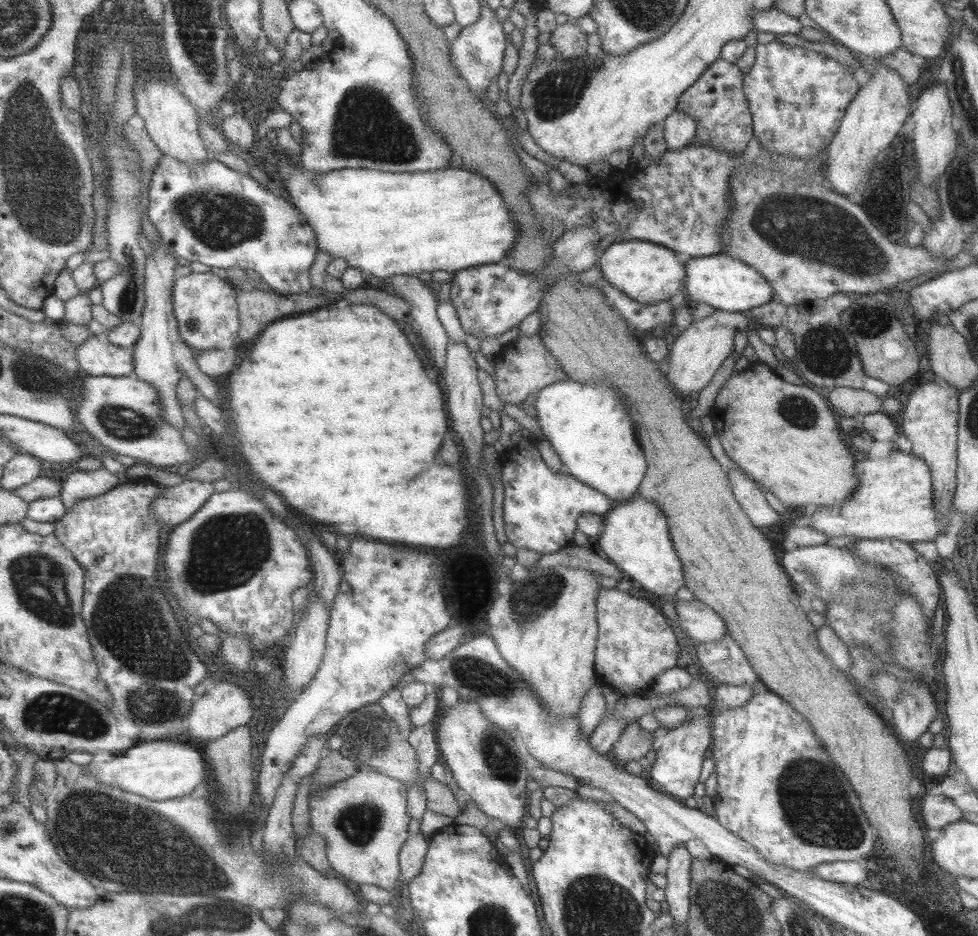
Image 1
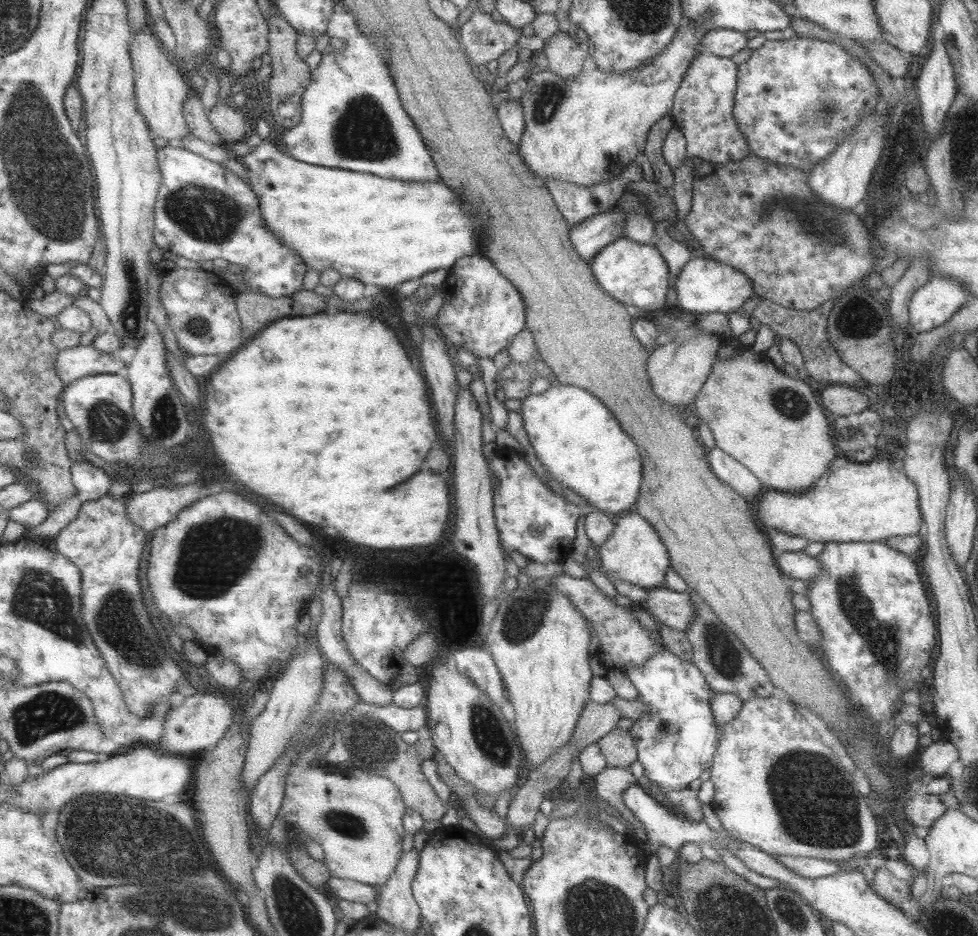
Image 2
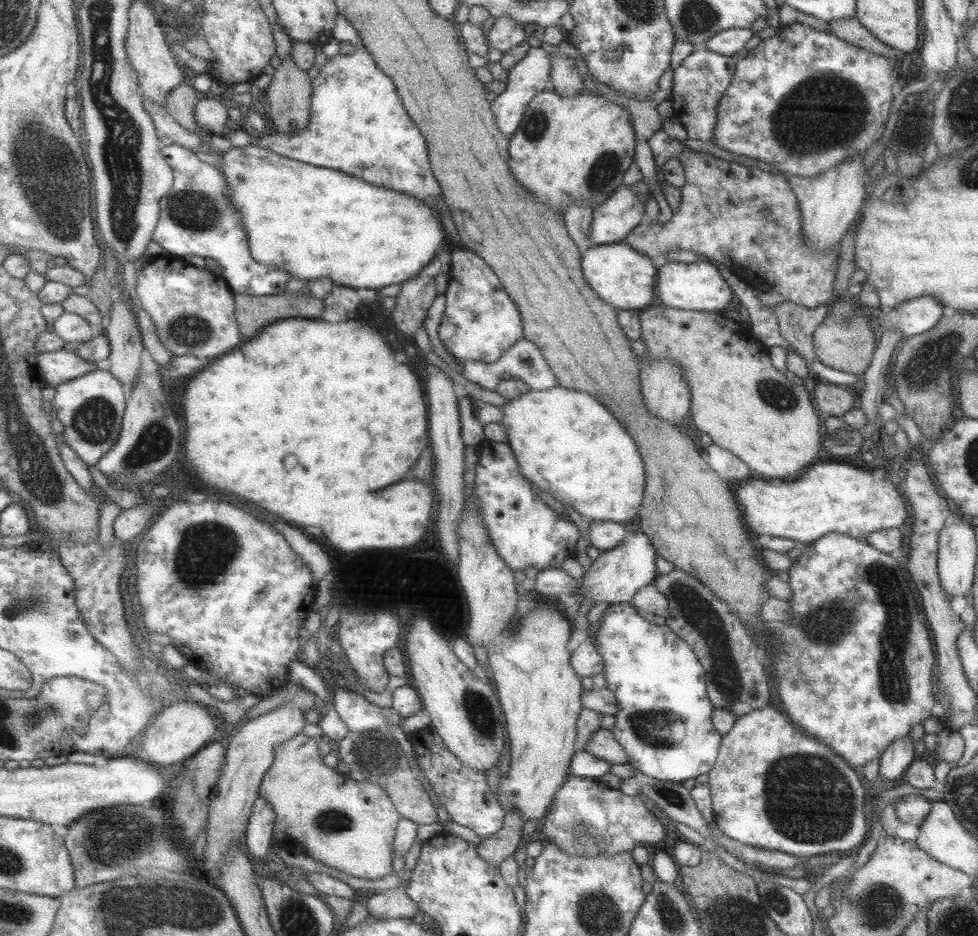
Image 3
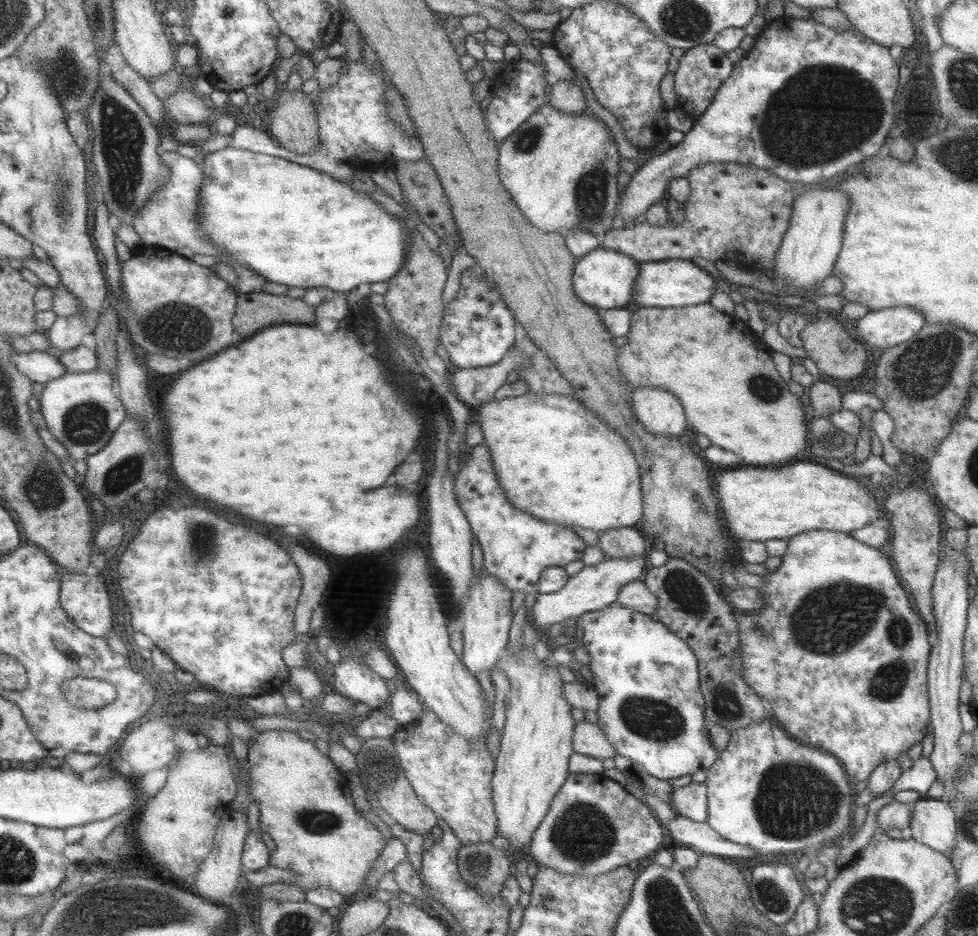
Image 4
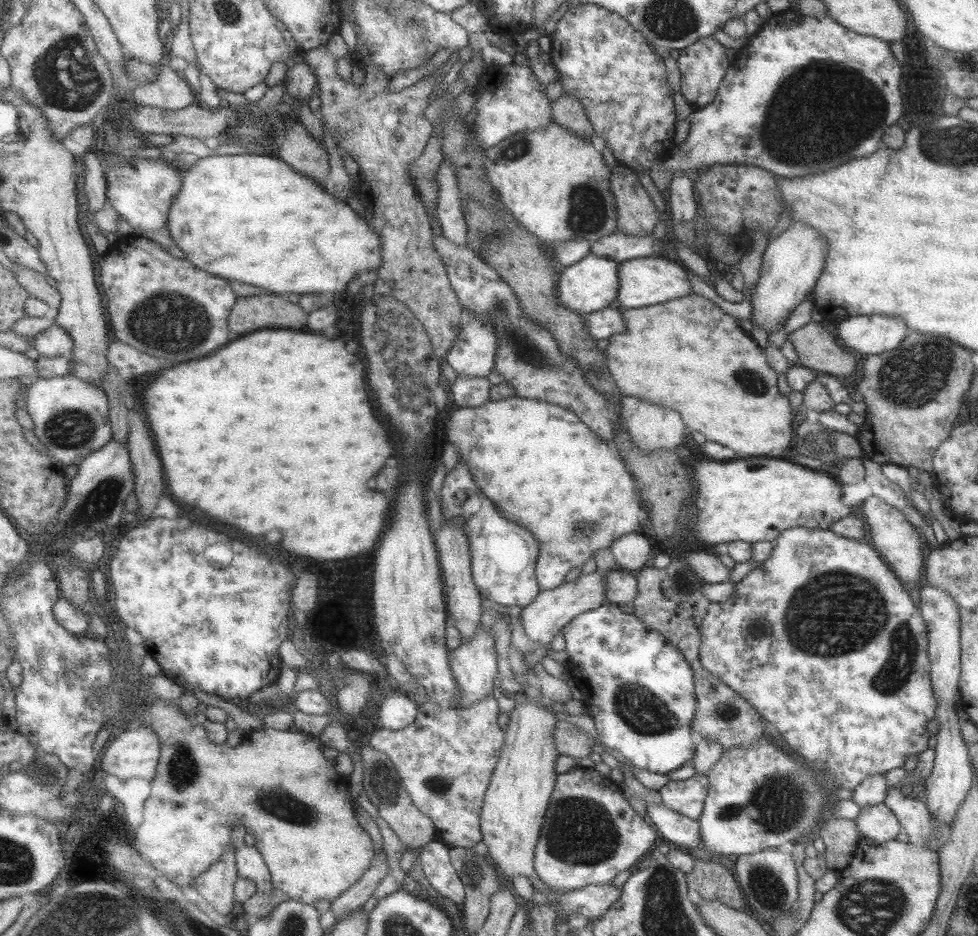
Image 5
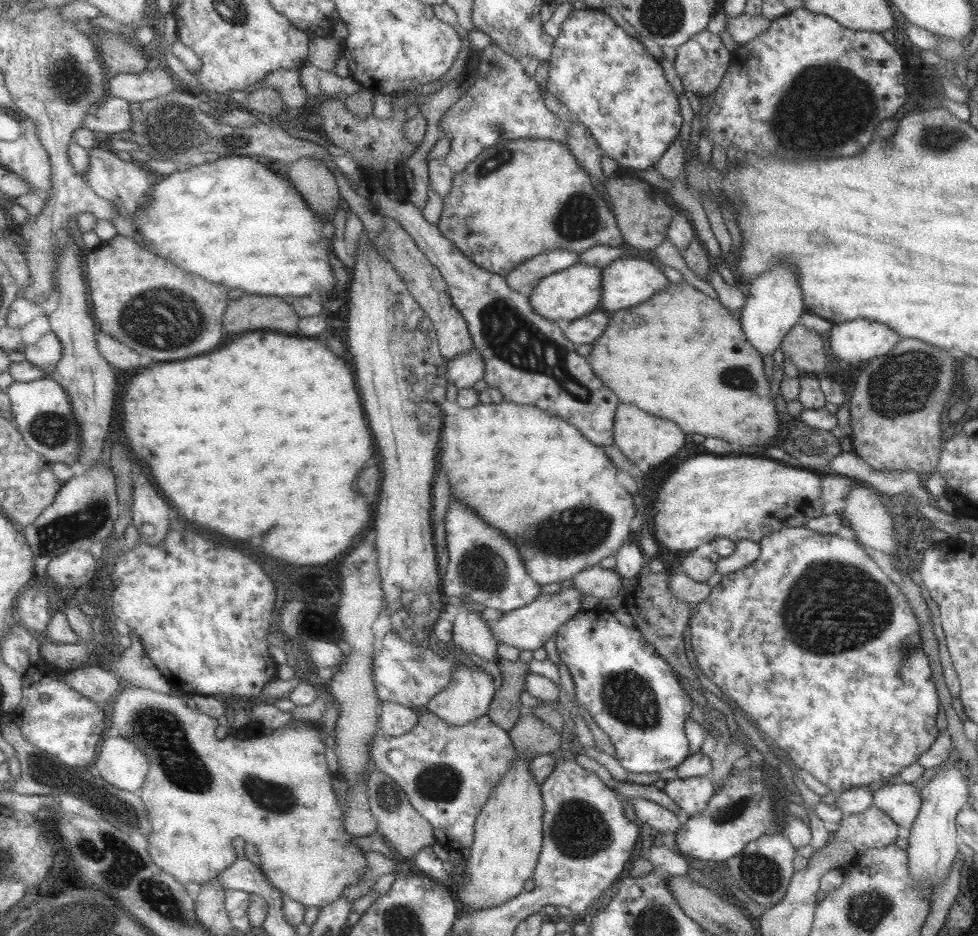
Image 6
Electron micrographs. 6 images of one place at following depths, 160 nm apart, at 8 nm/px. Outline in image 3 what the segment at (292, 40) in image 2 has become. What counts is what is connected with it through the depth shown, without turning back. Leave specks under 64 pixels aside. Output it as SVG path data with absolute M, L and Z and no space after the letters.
M289 54L289 59L283 59L283 64L275 69L275 73L268 81L269 89L266 89L273 108L270 117L277 132L283 134L302 132L309 126L314 95L313 80L302 68L299 68L292 55Z

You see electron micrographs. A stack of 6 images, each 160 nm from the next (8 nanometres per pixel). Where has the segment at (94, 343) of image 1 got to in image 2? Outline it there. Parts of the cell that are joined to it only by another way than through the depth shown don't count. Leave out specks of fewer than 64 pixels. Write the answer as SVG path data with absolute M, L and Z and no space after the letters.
M93 344L62 349L57 358L58 375L66 386L86 376L115 375L126 365L117 354L102 352Z

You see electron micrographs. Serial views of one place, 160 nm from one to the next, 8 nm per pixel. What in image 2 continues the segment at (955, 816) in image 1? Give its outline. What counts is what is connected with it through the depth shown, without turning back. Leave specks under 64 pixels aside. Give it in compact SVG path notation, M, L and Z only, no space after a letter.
M915 793L903 807L906 825L923 828L930 827L945 811L946 807L939 801L938 795L927 793Z

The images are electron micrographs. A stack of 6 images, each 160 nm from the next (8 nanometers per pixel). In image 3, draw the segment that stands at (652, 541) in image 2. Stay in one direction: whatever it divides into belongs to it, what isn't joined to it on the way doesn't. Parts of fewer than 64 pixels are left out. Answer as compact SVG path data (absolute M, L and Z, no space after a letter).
M636 525L629 526L627 537L615 548L601 551L599 556L591 563L587 570L584 570L580 581L579 592L574 598L562 600L560 606L565 606L570 610L574 609L582 599L591 599L593 604L606 602L609 604L630 602L642 586L653 584L657 576L655 566L656 550L653 548L649 538L641 533Z

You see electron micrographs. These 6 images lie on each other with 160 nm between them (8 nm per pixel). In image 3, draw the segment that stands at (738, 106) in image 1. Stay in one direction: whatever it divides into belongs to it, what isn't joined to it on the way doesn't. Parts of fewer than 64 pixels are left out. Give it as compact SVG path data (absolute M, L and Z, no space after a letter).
M698 46L673 69L672 93L669 99L673 117L685 128L687 138L712 142L712 132L717 122L716 104L734 75L735 63L732 56L722 56L704 46Z

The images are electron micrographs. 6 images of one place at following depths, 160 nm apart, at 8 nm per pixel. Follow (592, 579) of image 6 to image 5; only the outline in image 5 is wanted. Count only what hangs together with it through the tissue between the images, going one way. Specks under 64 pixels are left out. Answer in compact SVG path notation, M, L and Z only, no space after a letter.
M609 570L604 574L603 593L608 603L619 606L620 604L632 603L637 594L636 578L626 570Z

